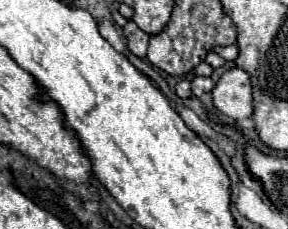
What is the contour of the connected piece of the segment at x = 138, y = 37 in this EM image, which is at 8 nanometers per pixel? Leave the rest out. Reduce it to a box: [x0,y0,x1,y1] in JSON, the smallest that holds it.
[123,21,149,57]

